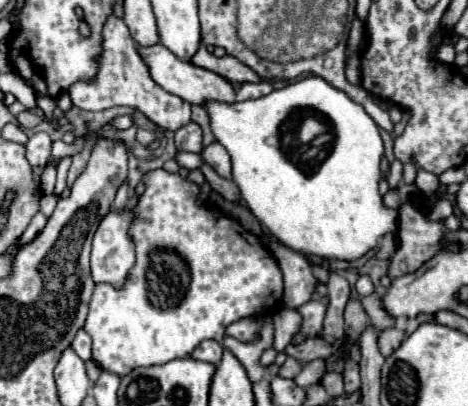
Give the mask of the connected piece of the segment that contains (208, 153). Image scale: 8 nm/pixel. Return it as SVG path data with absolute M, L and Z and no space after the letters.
M219 142L209 144L209 146L203 150L201 158L203 158L207 164L211 164L219 176L231 180L231 156L227 154L227 150L225 150Z

